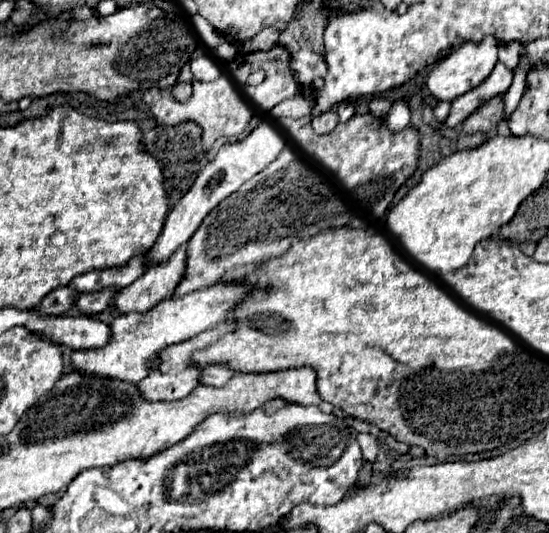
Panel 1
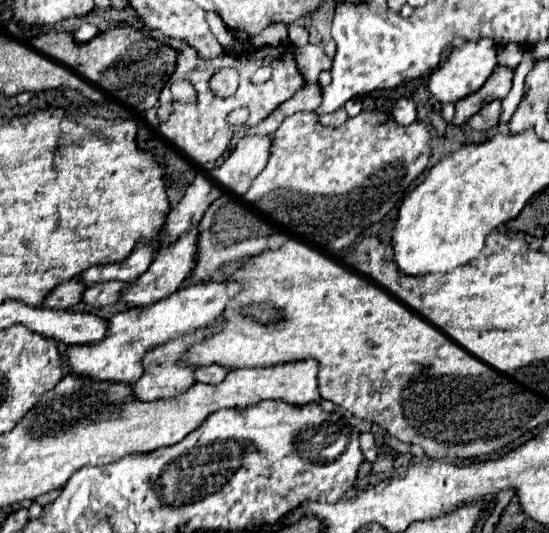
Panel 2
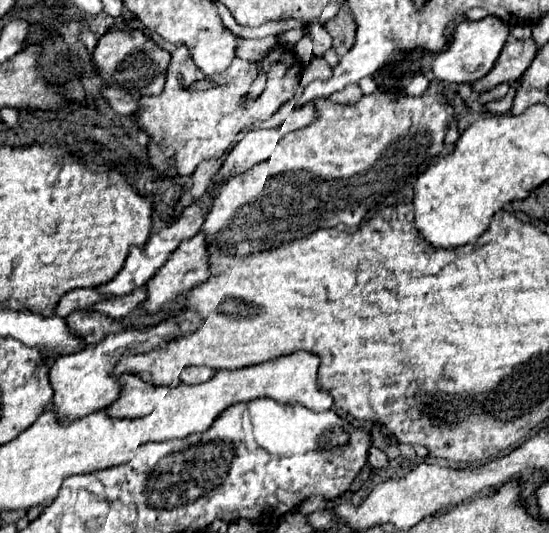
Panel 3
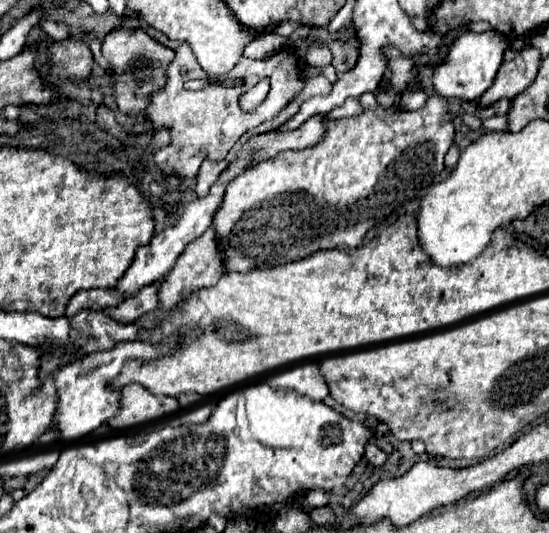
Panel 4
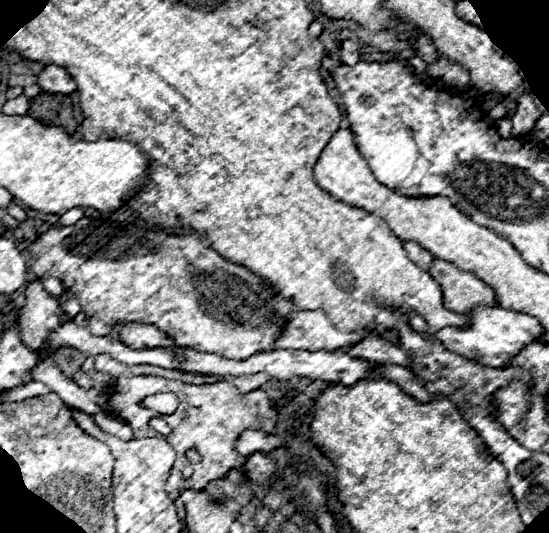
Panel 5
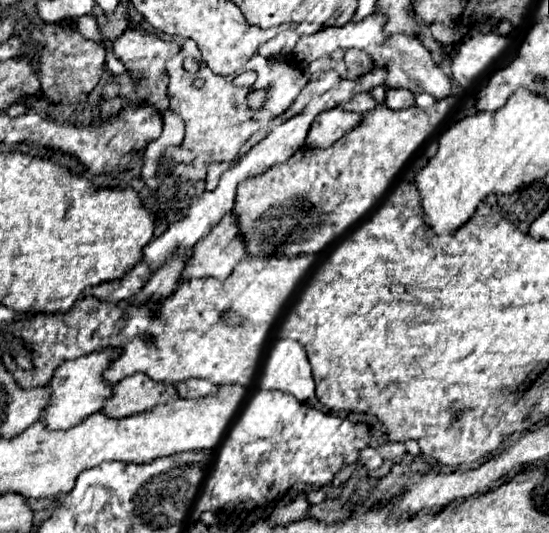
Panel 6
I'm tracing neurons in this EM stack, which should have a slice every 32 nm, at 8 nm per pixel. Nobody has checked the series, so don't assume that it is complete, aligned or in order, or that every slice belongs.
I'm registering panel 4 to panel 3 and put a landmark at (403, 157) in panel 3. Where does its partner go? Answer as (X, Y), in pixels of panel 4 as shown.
(403, 177)

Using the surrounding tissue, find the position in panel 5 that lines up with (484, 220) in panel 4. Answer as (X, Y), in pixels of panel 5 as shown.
(92, 154)

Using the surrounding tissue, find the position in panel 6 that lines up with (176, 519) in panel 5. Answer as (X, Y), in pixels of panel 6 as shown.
(163, 28)

